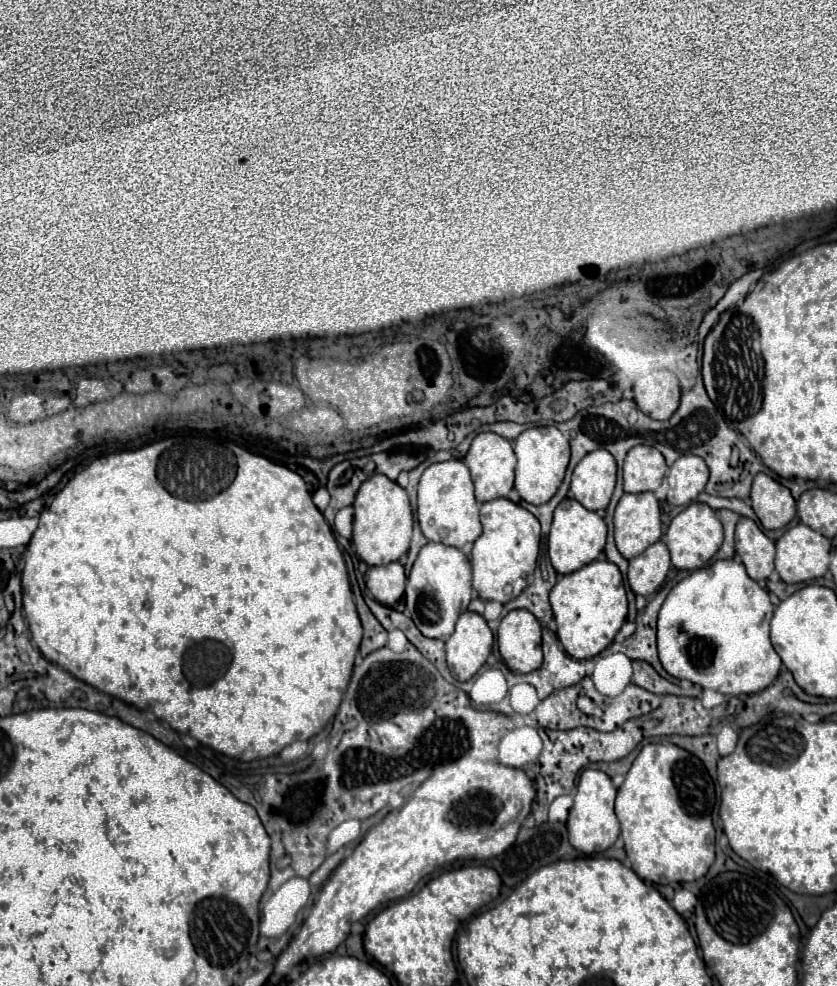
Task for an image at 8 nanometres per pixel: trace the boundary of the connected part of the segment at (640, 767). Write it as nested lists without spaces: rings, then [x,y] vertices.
[[[672,743],[644,745],[616,795],[616,815],[630,867],[656,885],[696,881],[714,861],[714,825],[706,811],[716,801],[704,763]]]

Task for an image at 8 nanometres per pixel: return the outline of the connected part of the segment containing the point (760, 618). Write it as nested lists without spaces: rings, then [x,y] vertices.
[[[718,559],[716,563],[692,571],[686,579],[682,579],[678,585],[674,585],[672,591],[668,593],[668,597],[664,599],[662,609],[658,613],[658,653],[660,653],[660,661],[662,661],[664,669],[672,677],[688,679],[688,681],[692,681],[692,683],[696,683],[696,685],[700,685],[704,689],[714,689],[714,691],[720,691],[724,695],[742,695],[742,693],[762,691],[762,689],[766,689],[776,679],[778,669],[782,667],[782,661],[780,661],[778,653],[774,651],[774,647],[770,643],[770,637],[768,637],[768,627],[770,627],[772,613],[774,613],[774,605],[770,603],[768,591],[764,587],[760,587],[760,583],[756,583],[754,579],[748,577],[744,565],[740,561],[734,561],[734,559]]]

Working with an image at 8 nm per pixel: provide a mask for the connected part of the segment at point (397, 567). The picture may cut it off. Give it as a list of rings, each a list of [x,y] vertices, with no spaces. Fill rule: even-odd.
[[[398,561],[372,567],[366,573],[366,587],[370,589],[374,599],[378,603],[384,603],[386,607],[392,607],[404,595],[404,583],[406,583],[404,567]]]

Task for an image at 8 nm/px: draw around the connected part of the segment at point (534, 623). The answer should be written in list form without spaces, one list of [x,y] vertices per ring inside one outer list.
[[[510,611],[498,627],[498,649],[516,673],[530,673],[542,665],[542,627],[530,611]]]

